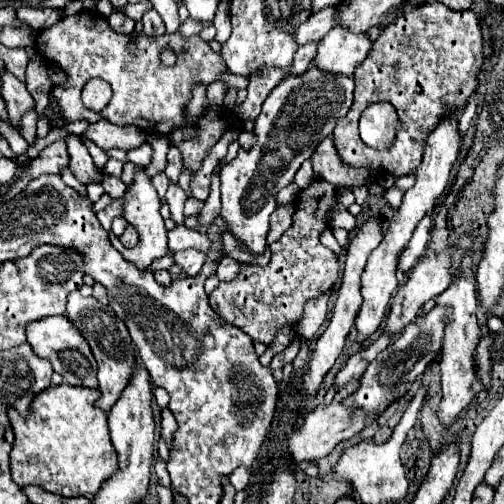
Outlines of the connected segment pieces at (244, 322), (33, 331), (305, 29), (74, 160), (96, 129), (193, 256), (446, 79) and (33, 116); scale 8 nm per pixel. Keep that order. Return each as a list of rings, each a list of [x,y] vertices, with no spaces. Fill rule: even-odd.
[[[313,180],[311,186],[301,190],[293,226],[281,240],[271,244],[271,262],[265,268],[249,264],[233,282],[221,282],[209,296],[211,308],[227,324],[237,326],[251,336],[251,340],[261,340],[265,344],[269,344],[285,324],[295,324],[303,314],[305,302],[331,290],[339,278],[337,256],[319,242],[321,230],[327,228],[327,212],[335,202],[335,188],[323,180]]]
[[[49,316],[45,320],[37,320],[27,328],[27,342],[35,350],[37,356],[47,358],[53,364],[53,370],[65,378],[71,386],[87,386],[97,388],[97,362],[91,354],[87,340],[81,332],[71,324],[67,316]]]
[[[327,6],[319,12],[315,12],[305,24],[301,24],[295,32],[295,40],[297,44],[305,44],[305,42],[319,42],[331,28],[337,26],[335,22],[335,10],[337,6]]]
[[[67,136],[67,146],[69,146],[69,154],[71,154],[71,164],[69,170],[77,176],[79,182],[83,182],[85,186],[91,182],[103,182],[103,174],[95,168],[89,150],[85,148],[85,144],[79,140],[79,136]]]
[[[101,120],[97,124],[91,124],[83,134],[81,140],[91,140],[105,152],[111,148],[121,148],[121,150],[135,150],[145,142],[145,132],[139,128],[117,128],[109,124],[107,120]]]
[[[181,250],[181,252],[175,254],[175,262],[177,262],[189,276],[197,276],[199,270],[203,268],[205,252],[201,252],[201,250]]]
[[[425,4],[413,12],[395,18],[375,40],[365,64],[357,68],[355,100],[349,116],[337,122],[333,130],[339,156],[351,166],[373,166],[377,174],[391,172],[405,176],[417,170],[429,132],[437,128],[445,106],[463,110],[467,98],[477,88],[477,74],[483,66],[483,32],[471,10],[453,12],[443,4]],[[373,102],[391,102],[399,118],[405,118],[389,150],[373,150],[359,136],[359,116]]]
[[[31,110],[31,112],[27,112],[23,118],[21,118],[21,124],[19,124],[19,132],[21,132],[21,136],[27,140],[27,144],[29,146],[33,146],[35,144],[35,140],[37,140],[37,118],[39,118],[39,114],[37,114],[37,110]]]

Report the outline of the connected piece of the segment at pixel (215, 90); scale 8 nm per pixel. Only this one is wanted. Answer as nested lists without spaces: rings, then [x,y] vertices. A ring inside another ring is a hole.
[[[213,82],[207,88],[207,98],[209,98],[209,104],[213,104],[213,106],[221,106],[225,94],[227,94],[227,86],[223,82]]]

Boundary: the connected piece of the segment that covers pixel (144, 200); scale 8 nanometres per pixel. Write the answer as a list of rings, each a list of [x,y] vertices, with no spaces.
[[[135,172],[135,184],[131,186],[131,192],[125,194],[125,220],[135,226],[137,234],[139,234],[139,242],[135,248],[131,250],[125,250],[121,252],[125,256],[127,262],[135,264],[139,270],[145,270],[149,272],[151,270],[151,264],[159,258],[163,258],[167,254],[167,230],[165,230],[165,224],[163,224],[163,218],[159,214],[159,208],[161,208],[161,202],[159,202],[159,196],[149,180],[149,176],[145,176],[145,172]]]

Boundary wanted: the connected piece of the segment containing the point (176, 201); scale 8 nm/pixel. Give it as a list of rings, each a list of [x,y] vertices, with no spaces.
[[[169,184],[169,190],[165,194],[165,200],[169,204],[169,210],[171,210],[171,220],[177,224],[177,226],[183,226],[185,222],[185,216],[183,216],[183,204],[187,200],[185,192],[181,190],[179,184]]]

